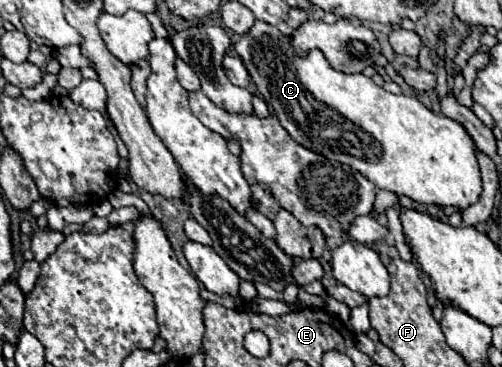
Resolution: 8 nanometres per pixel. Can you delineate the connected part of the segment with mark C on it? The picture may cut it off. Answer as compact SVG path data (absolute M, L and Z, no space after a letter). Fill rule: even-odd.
M257 20L251 30L233 44L233 48L243 60L255 92L267 102L269 108L275 110L283 128L303 148L323 154L333 162L347 164L367 176L377 188L395 192L397 196L409 196L415 202L467 208L479 200L481 176L475 158L475 144L459 122L431 112L415 96L395 96L359 72L345 74L331 68L319 50L299 56L291 48L291 38L267 22Z

